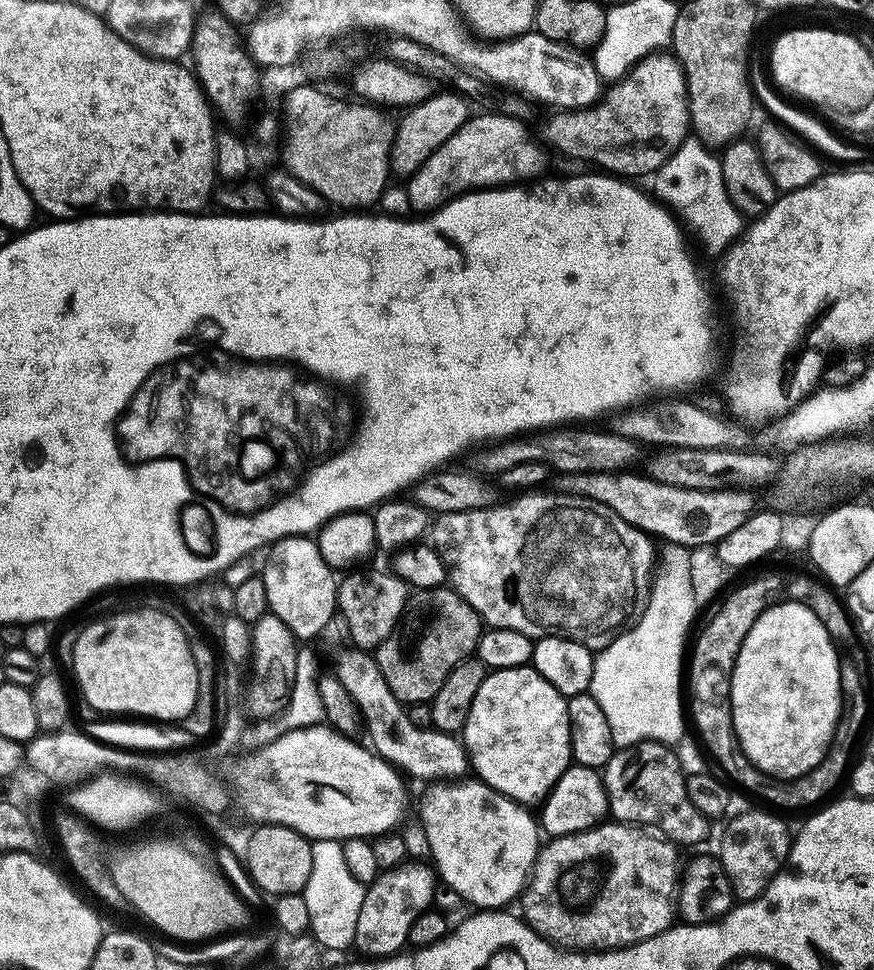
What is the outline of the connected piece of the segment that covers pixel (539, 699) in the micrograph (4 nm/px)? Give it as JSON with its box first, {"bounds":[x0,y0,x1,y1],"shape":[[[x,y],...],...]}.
{"bounds":[462,666,573,805],"shape":[[[531,666],[489,671],[474,694],[462,743],[471,771],[495,792],[517,804],[539,805],[573,763],[567,699]]]}

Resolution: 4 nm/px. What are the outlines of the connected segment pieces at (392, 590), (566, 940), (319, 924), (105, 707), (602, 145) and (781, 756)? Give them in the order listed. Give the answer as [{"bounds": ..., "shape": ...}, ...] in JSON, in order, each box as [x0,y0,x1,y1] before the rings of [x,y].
[{"bounds":[336,571,409,650],"shape":[[[395,571],[347,573],[348,577],[339,581],[336,590],[336,603],[339,615],[344,615],[344,624],[348,627],[348,636],[357,648],[375,650],[380,643],[393,632],[400,622],[400,615],[408,605],[409,585],[405,584]]]},{"bounds":[519,822,678,952],"shape":[[[619,822],[597,824],[578,834],[553,836],[537,854],[532,874],[519,897],[522,919],[543,940],[569,950],[607,952],[654,938],[654,934],[674,924],[674,895],[678,890],[676,852],[677,845],[655,831]]]},{"bounds":[302,840,366,952],"shape":[[[314,840],[312,841],[312,865],[310,866],[310,878],[306,882],[302,893],[306,902],[306,910],[310,913],[310,934],[320,944],[321,949],[329,952],[340,952],[343,948],[351,949],[356,942],[358,930],[358,913],[362,910],[366,885],[358,882],[354,874],[346,867],[346,854],[344,846],[338,840]]]},{"bounds":[72,608,198,722],"shape":[[[132,608],[129,612],[116,612],[105,620],[96,620],[88,624],[80,632],[76,645],[72,648],[72,672],[76,675],[76,684],[84,695],[84,700],[92,708],[100,712],[129,712],[132,718],[147,718],[152,722],[183,722],[194,710],[198,698],[198,666],[194,662],[194,654],[190,650],[190,640],[185,625],[180,625],[172,616],[159,612],[156,608]]]},{"bounds":[543,54,690,178],"shape":[[[653,54],[639,60],[628,71],[627,76],[617,80],[612,88],[603,93],[590,108],[560,110],[548,120],[544,128],[543,139],[553,144],[564,156],[573,156],[576,160],[593,160],[596,164],[604,164],[603,171],[621,178],[636,178],[656,173],[679,146],[690,136],[690,117],[688,114],[688,84],[684,80],[684,72],[672,54]]]},{"bounds":[732,600,842,780],"shape":[[[793,600],[769,604],[758,622],[750,626],[750,634],[746,634],[742,650],[738,650],[732,671],[732,721],[741,752],[765,776],[796,780],[824,760],[836,733],[842,707],[841,657],[836,656],[836,650],[832,635],[822,622],[818,622],[818,614]]]}]

